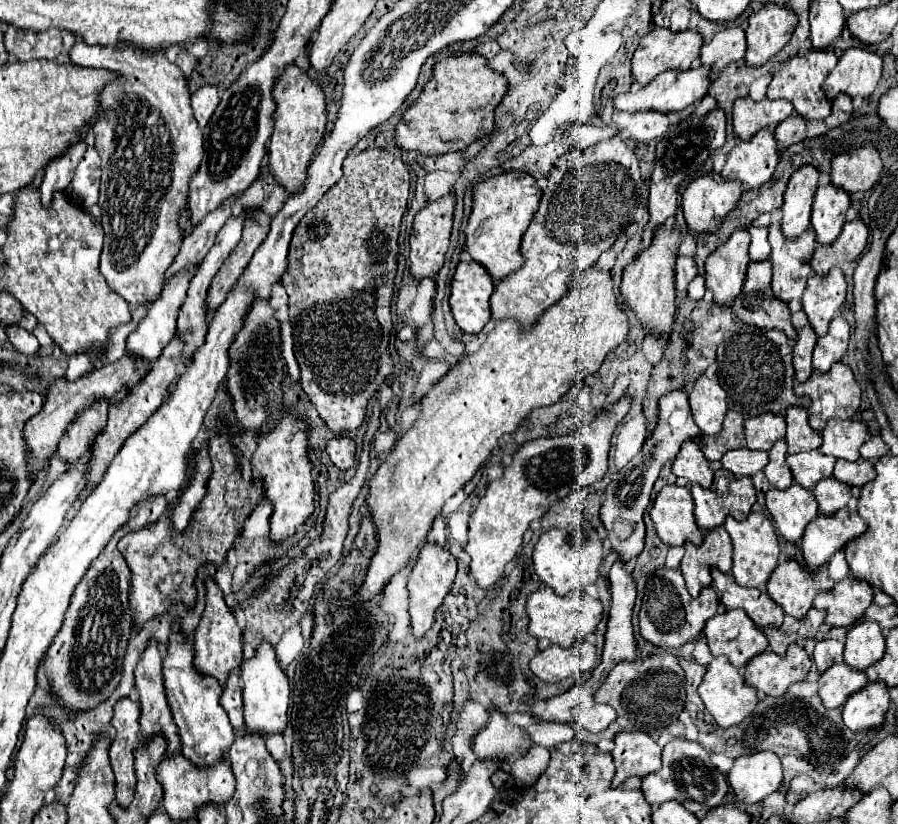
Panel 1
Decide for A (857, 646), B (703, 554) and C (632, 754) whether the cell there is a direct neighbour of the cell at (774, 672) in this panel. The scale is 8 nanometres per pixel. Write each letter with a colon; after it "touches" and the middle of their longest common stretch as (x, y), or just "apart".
A: apart
B: apart
C: apart

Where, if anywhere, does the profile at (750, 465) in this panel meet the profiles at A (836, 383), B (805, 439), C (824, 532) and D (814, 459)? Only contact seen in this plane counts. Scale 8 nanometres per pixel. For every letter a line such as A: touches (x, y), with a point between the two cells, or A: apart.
A: apart
B: apart
C: apart
D: apart

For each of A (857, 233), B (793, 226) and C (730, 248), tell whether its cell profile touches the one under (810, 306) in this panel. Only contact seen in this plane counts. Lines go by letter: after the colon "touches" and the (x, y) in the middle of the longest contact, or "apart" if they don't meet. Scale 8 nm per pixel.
A: touches (825, 273)
B: apart
C: apart

